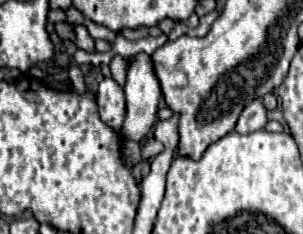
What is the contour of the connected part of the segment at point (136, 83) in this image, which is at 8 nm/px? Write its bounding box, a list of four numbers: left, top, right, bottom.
[122,53,162,143]

